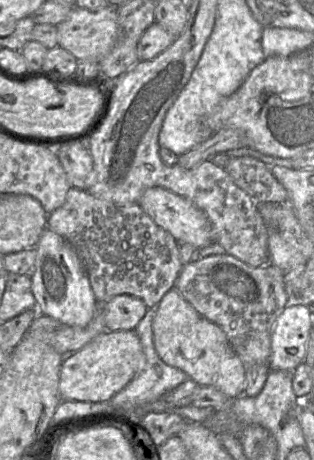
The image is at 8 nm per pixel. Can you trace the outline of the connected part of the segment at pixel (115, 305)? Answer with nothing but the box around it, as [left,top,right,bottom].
[99,294,148,331]

